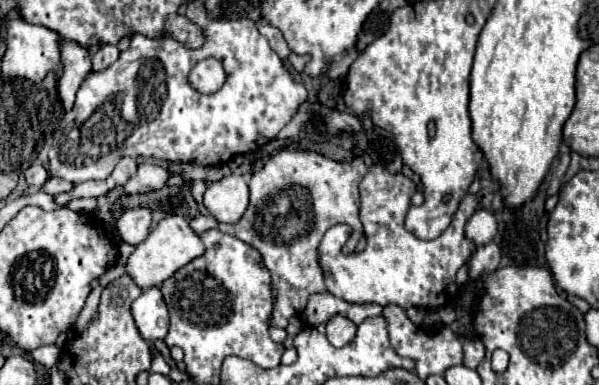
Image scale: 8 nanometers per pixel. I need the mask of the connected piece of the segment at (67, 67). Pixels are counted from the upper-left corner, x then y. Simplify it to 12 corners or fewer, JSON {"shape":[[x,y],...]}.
{"shape":[[61,39],[59,97],[73,107],[91,71],[87,47]]}

